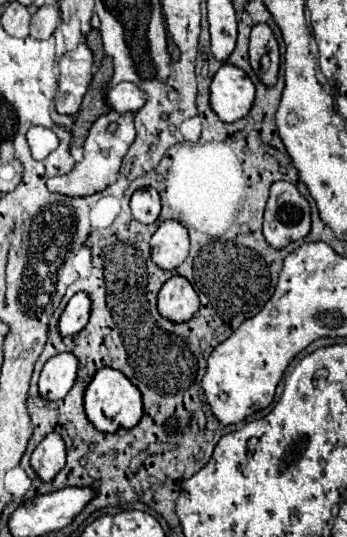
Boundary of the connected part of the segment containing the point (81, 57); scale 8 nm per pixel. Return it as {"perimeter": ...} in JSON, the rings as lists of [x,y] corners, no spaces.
{"perimeter":[[[80,42],[76,50],[66,52],[60,58],[60,76],[58,76],[58,94],[56,110],[58,114],[76,116],[80,102],[92,80],[92,52],[86,42]]]}

